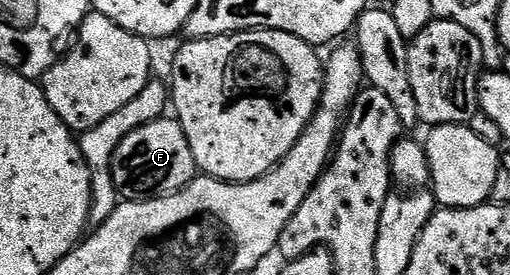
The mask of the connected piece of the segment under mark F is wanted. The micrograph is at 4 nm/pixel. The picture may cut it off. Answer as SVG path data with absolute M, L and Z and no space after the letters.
M163 117L128 133L112 159L112 177L123 200L131 203L159 199L182 191L199 174L192 145L177 118Z

